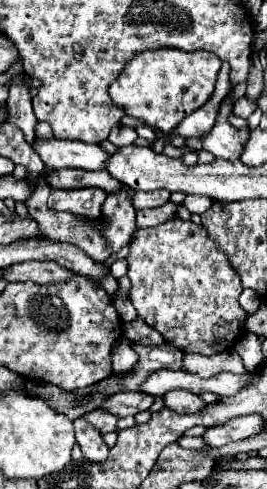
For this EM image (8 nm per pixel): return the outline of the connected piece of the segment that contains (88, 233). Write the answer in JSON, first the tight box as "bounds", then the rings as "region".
{"bounds":[25,182,111,262],"region":[[[39,182],[39,186],[35,186],[35,194],[31,194],[25,204],[29,214],[41,224],[43,234],[47,234],[51,240],[73,242],[75,246],[85,250],[87,256],[91,256],[95,262],[105,262],[111,254],[107,254],[107,242],[103,242],[103,236],[97,230],[91,230],[91,226],[79,216],[51,210],[47,206],[49,192],[51,186],[43,186],[43,182]]]}

